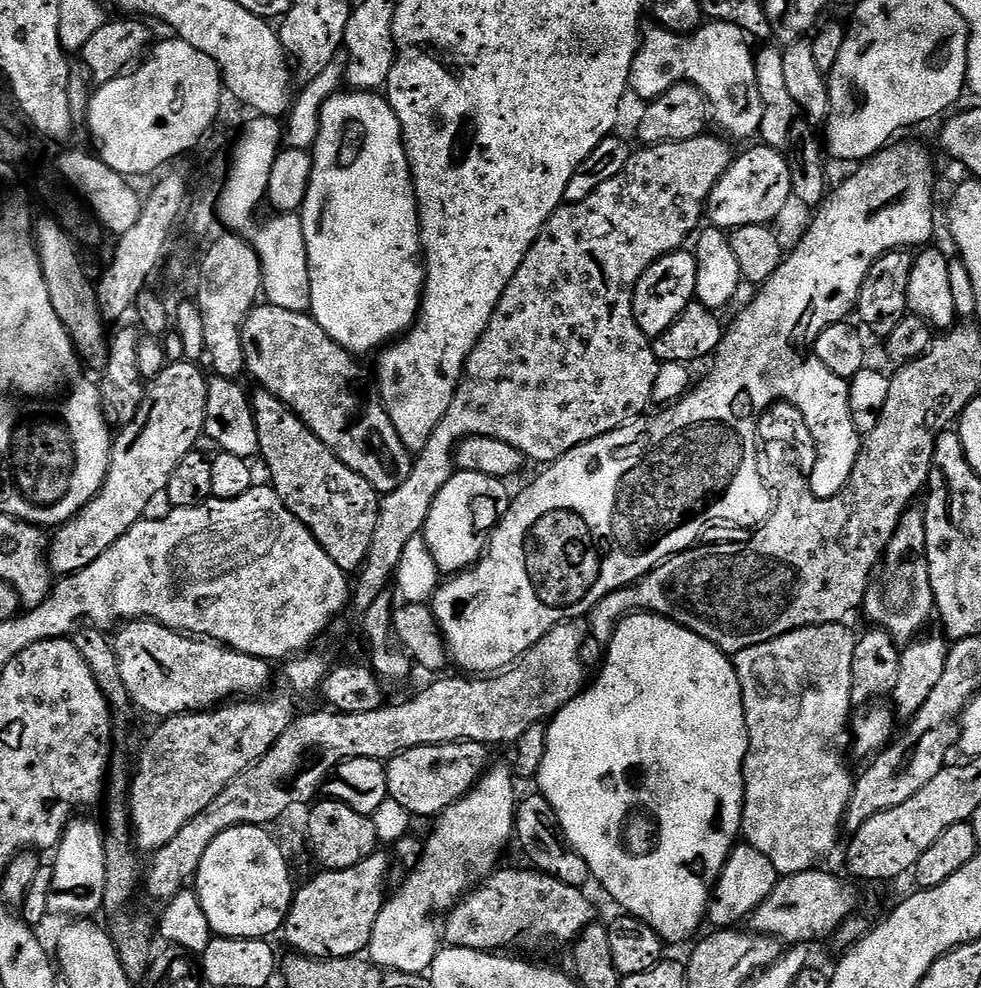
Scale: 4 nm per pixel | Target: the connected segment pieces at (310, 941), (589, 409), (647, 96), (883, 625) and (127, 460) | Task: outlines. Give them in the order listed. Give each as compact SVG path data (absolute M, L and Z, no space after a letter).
M377 850L346 870L320 870L313 880L306 881L301 888L299 885L295 889L292 905L282 929L282 937L284 936L285 942L292 947L289 949L302 956L313 956L316 960L346 960L359 957L367 949L374 934L374 922L378 922L378 914L382 914L384 909L386 893L389 891L388 871L391 868L387 854L383 850Z
M705 134L689 140L672 140L669 144L653 144L633 151L630 162L626 162L626 170L622 170L622 174L614 174L614 178L610 178L610 182L602 182L602 186L598 186L598 190L594 190L594 194L590 194L590 198L582 198L582 202L561 204L559 210L546 222L546 226L530 246L526 258L522 258L522 266L518 266L514 278L510 278L510 286L506 286L506 290L490 318L490 326L486 326L482 338L474 346L464 367L464 376L454 394L454 402L450 402L450 410L446 410L442 422L438 422L430 442L426 442L426 446L418 449L410 478L398 490L387 493L380 501L380 517L378 526L374 528L374 542L370 544L370 554L354 580L354 591L350 596L350 604L353 609L356 607L360 614L367 613L369 606L385 595L384 591L388 586L390 588L398 570L398 562L402 562L402 553L410 543L410 538L423 533L424 523L430 514L430 506L434 506L434 498L438 498L438 490L442 490L442 486L446 486L446 482L450 482L450 478L454 474L454 453L461 440L465 440L468 436L485 436L502 442L510 442L510 446L522 450L522 454L529 461L537 460L540 466L547 466L558 458L562 458L562 454L566 454L594 438L609 436L614 430L623 428L633 420L641 419L649 411L654 382L658 378L661 363L656 359L652 349L652 340L646 334L642 334L642 330L638 330L638 322L634 322L632 295L638 278L642 278L642 274L646 274L646 270L650 270L650 266L654 262L658 262L658 258L671 252L681 251L687 245L684 243L688 239L689 243L693 239L694 233L701 227L706 216L708 195L714 190L714 186L720 181L722 174L726 174L726 170L734 159L734 151L732 152L731 148L733 145L723 135L712 135Z
M719 22L705 23L687 34L651 27L643 29L640 49L632 59L628 79L631 95L633 92L643 102L651 102L676 84L693 84L708 100L711 123L717 124L725 137L733 141L755 137L762 122L762 94L758 94L756 58L753 49L748 49L746 33L738 26Z
M913 506L904 513L900 519L900 525L896 528L894 538L888 544L888 549L884 552L882 563L875 573L874 579L868 585L864 595L862 612L865 612L872 624L877 629L884 629L897 642L911 642L925 631L928 619L933 619L936 599L934 590L930 586L930 566L926 559L926 526L924 525L924 513L919 507Z
M196 362L169 364L157 380L151 381L134 422L123 425L113 439L112 464L108 467L108 476L104 479L100 492L76 517L66 524L61 524L51 533L48 563L57 577L72 576L78 570L86 570L90 562L102 558L102 554L106 554L106 550L110 550L110 546L114 546L114 542L118 542L118 538L122 538L122 534L126 534L130 526L149 515L148 507L165 495L174 470L194 451L199 445L196 443L204 436L209 377L204 376L200 367L201 365Z

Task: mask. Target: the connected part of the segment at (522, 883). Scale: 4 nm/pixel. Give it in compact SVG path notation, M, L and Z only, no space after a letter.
M523 867L504 868L494 873L481 888L473 887L443 917L443 943L450 948L493 954L508 950L511 944L544 944L547 940L568 946L597 919L596 908L588 901L584 888L566 886L566 882L558 882L558 878Z

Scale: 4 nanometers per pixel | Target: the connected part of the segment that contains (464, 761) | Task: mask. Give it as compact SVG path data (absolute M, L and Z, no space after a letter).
M462 740L459 744L418 746L387 761L388 795L404 806L413 817L435 818L476 787L480 777L488 771L489 745Z

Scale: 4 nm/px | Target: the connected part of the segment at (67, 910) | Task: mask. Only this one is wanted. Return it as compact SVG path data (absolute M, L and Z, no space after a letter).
M73 818L64 827L60 843L54 849L56 857L50 861L52 885L50 886L49 913L68 918L92 918L104 906L106 894L106 850L104 834L99 823Z

